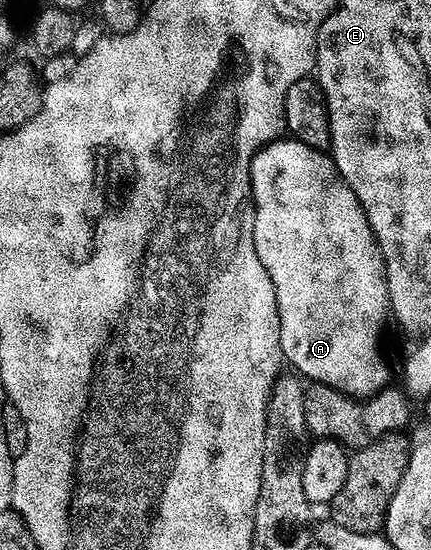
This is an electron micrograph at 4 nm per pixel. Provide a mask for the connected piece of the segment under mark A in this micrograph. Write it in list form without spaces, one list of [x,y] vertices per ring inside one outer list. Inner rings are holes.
[[[280,138],[264,145],[251,160],[251,202],[255,206],[255,225],[253,226],[253,246],[257,246],[257,258],[261,258],[261,266],[265,266],[265,274],[273,282],[273,290],[277,294],[277,314],[281,318],[281,350],[283,359],[292,364],[300,377],[317,384],[328,384],[337,390],[346,392],[348,396],[366,398],[373,393],[388,387],[391,368],[383,357],[383,323],[389,320],[387,302],[387,279],[385,278],[385,262],[381,250],[375,241],[373,230],[367,221],[361,202],[357,202],[357,194],[341,178],[335,161],[327,152],[318,152],[313,146],[305,146],[305,142],[294,138]]]

